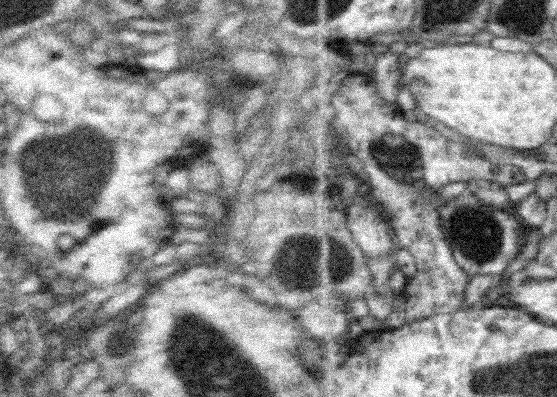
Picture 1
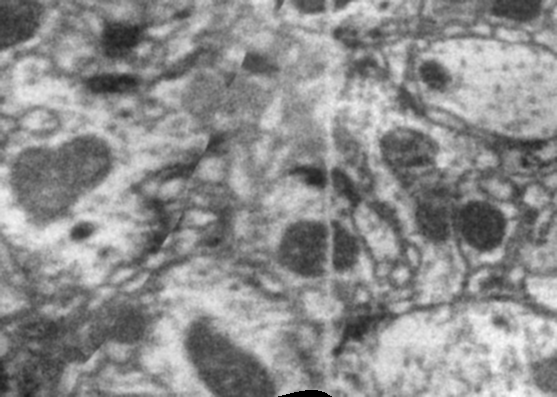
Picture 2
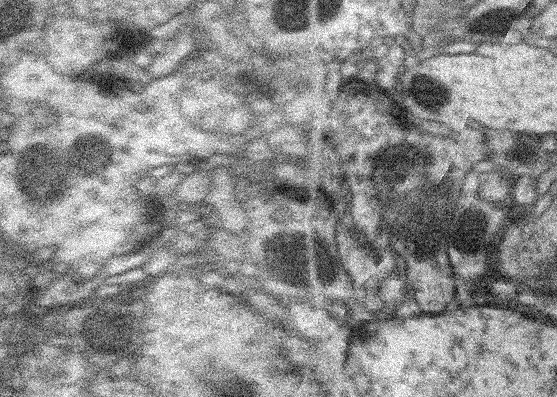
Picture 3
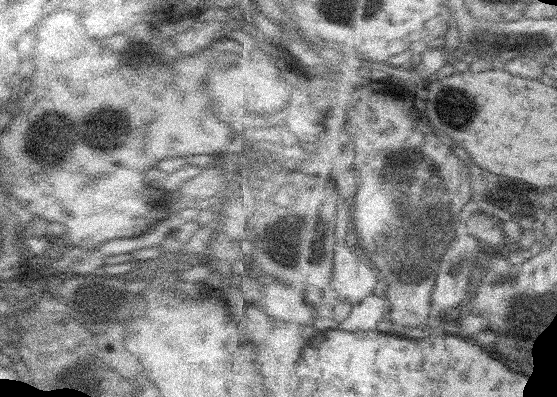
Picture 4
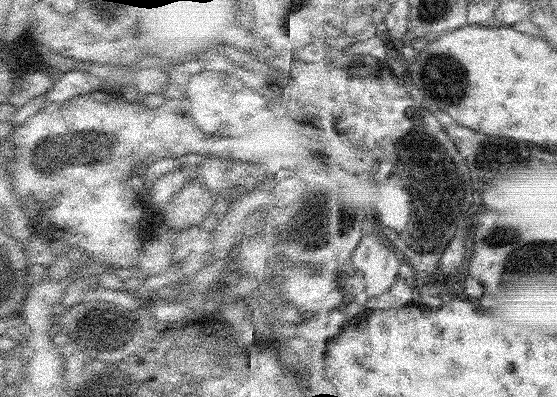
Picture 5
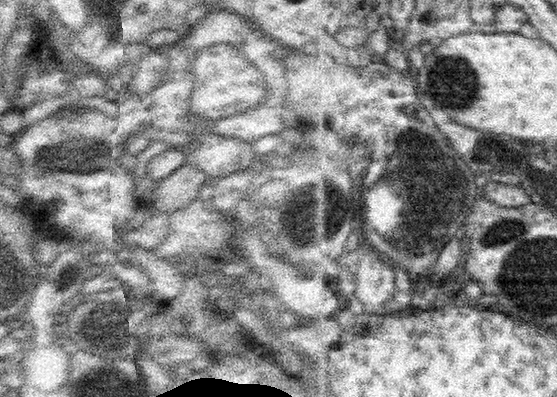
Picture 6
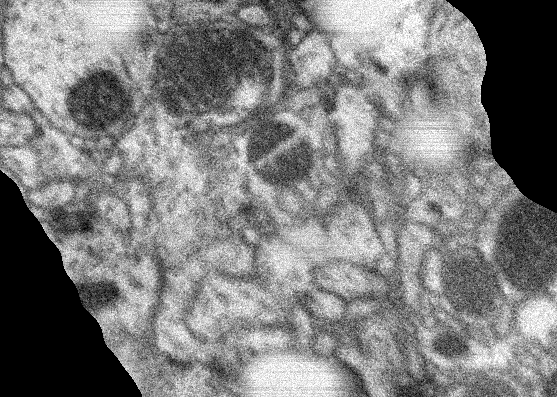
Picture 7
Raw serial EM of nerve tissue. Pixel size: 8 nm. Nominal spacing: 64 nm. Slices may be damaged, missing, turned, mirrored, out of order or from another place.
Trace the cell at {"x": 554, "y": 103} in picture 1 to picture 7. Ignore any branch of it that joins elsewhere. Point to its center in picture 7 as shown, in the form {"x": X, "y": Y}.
{"x": 60, "y": 57}

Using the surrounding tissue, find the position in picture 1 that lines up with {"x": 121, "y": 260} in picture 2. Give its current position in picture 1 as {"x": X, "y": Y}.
{"x": 134, "y": 256}

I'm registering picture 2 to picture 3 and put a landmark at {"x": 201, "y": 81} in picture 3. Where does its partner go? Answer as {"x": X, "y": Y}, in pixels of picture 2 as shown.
{"x": 203, "y": 79}

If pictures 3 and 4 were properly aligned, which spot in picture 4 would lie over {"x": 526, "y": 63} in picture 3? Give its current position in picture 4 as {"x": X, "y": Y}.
{"x": 540, "y": 105}

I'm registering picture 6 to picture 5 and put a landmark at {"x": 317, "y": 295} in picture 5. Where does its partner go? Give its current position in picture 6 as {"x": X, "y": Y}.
{"x": 311, "y": 300}

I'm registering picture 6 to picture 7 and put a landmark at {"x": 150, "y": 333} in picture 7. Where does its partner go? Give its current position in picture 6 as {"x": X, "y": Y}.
{"x": 240, "y": 7}

